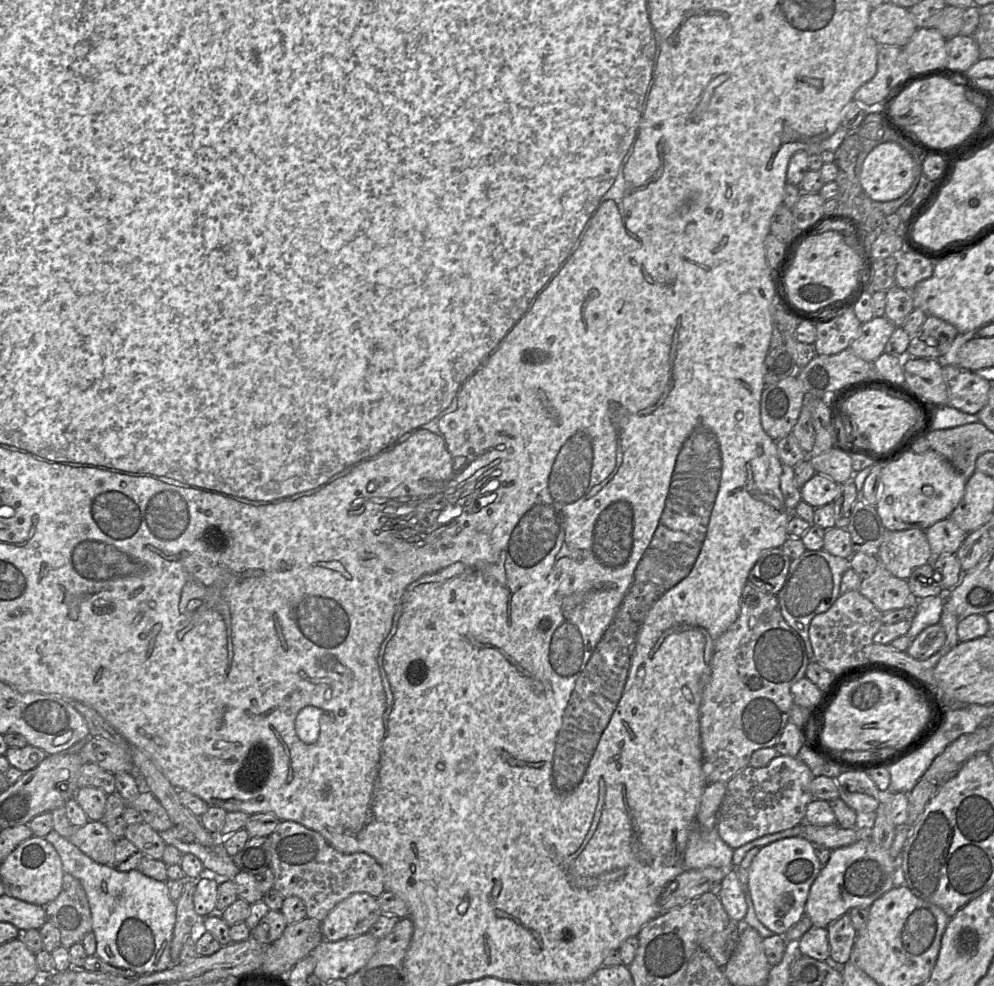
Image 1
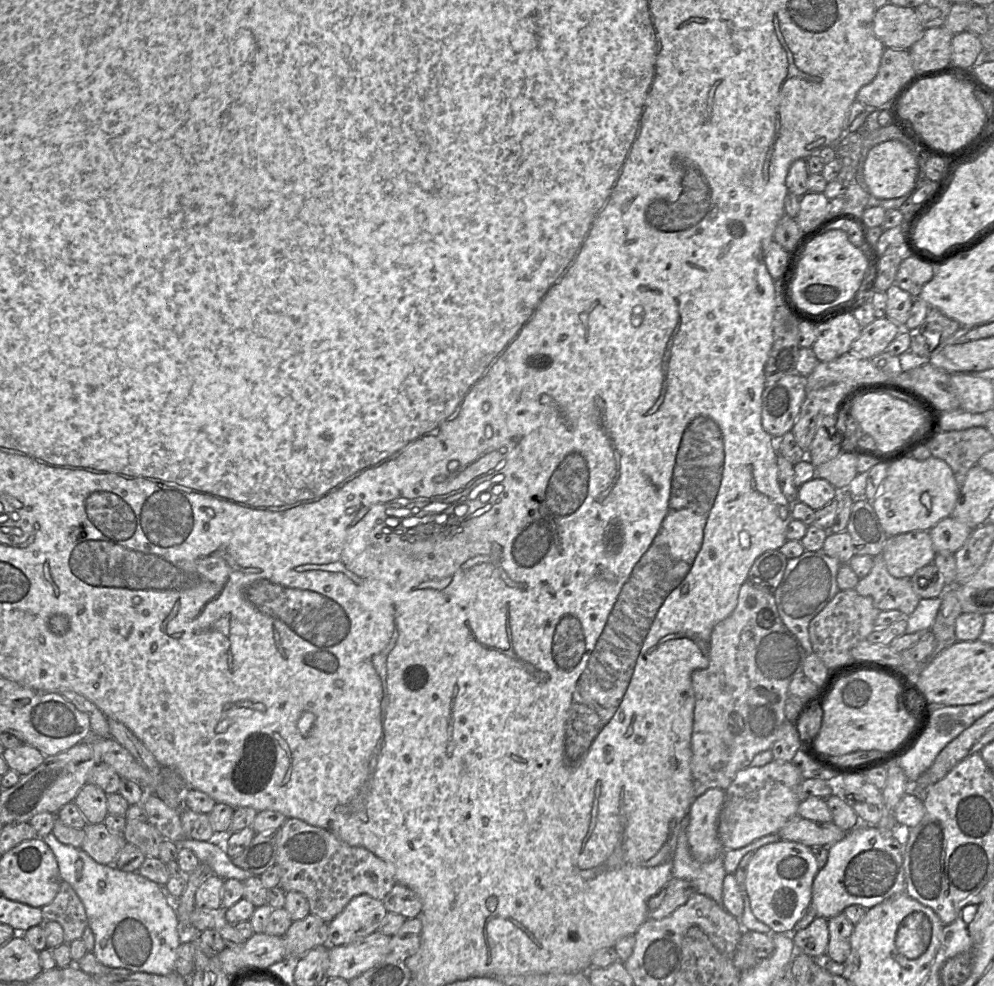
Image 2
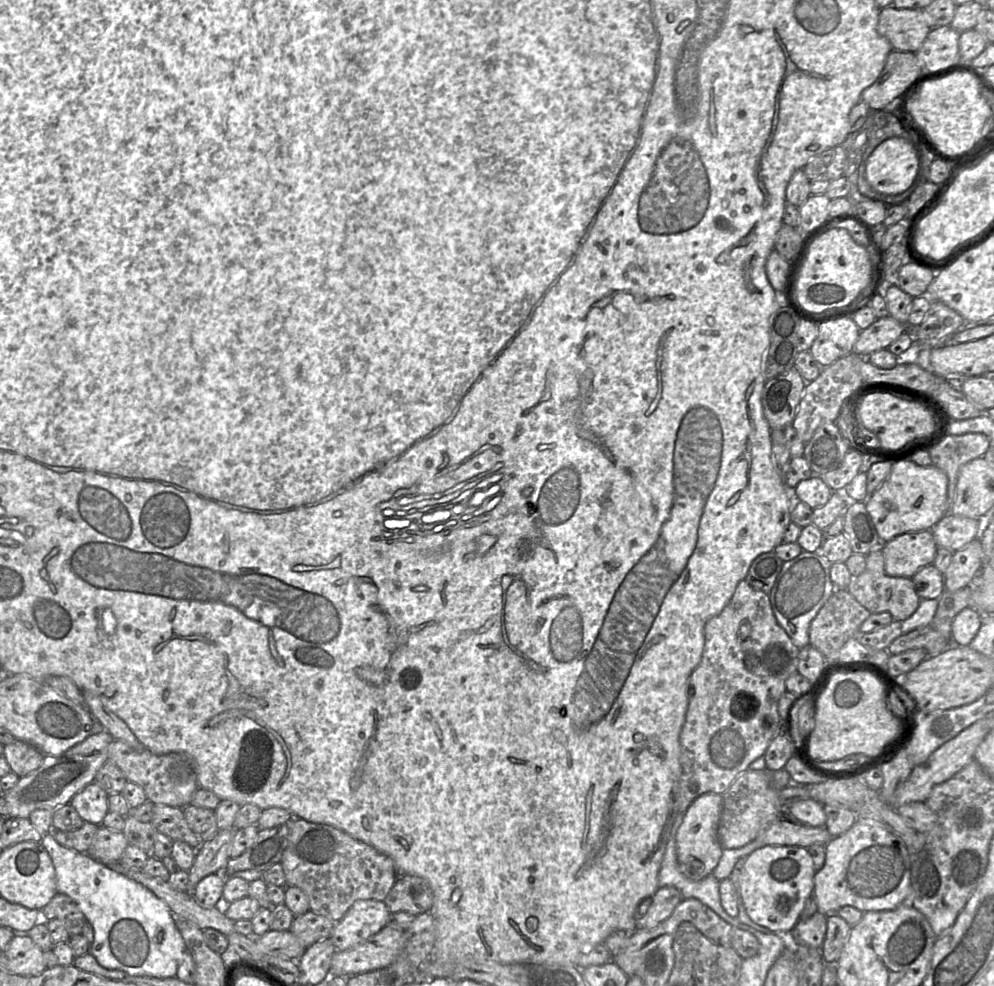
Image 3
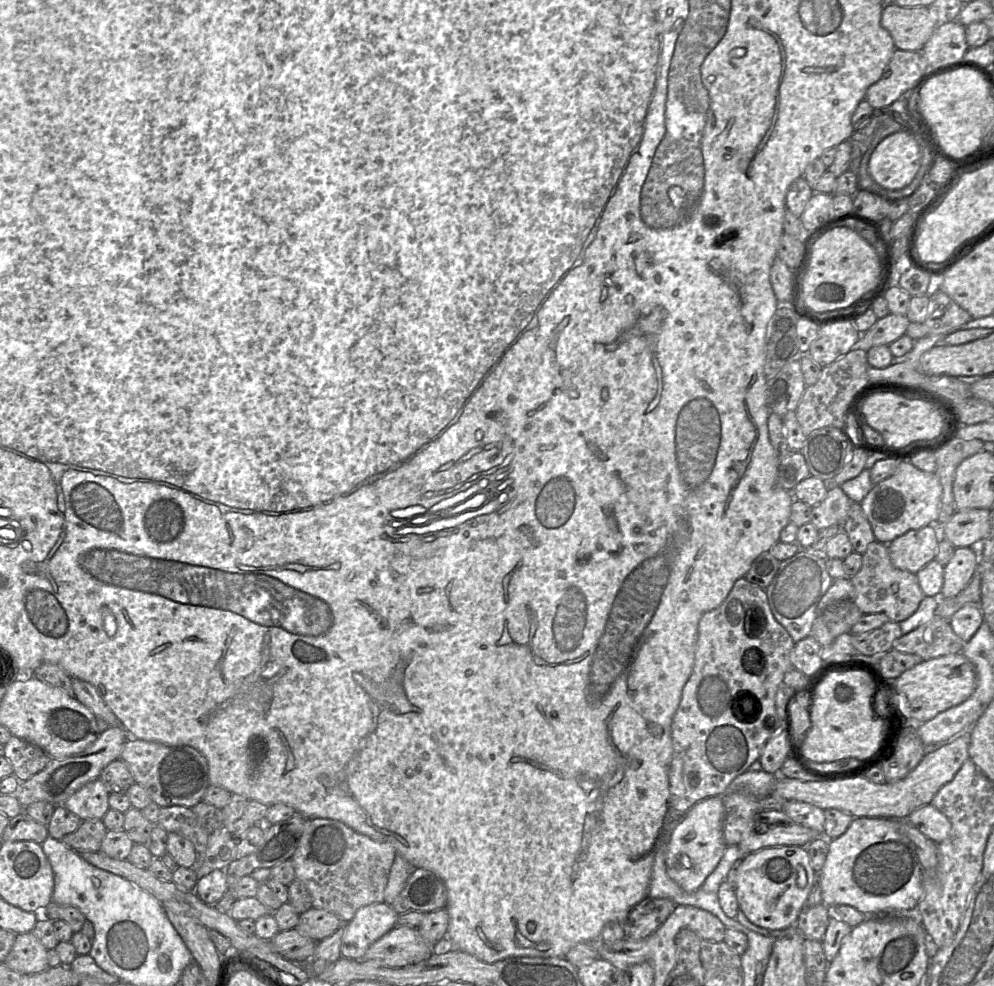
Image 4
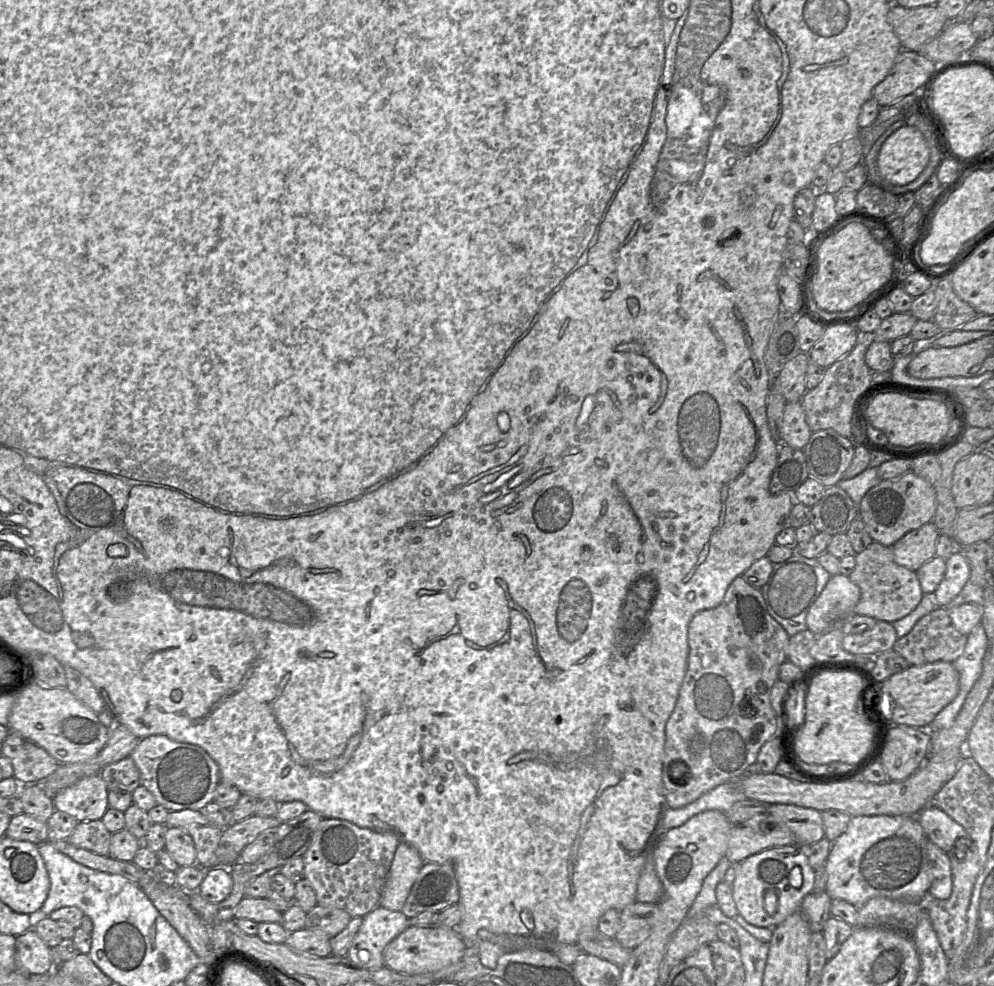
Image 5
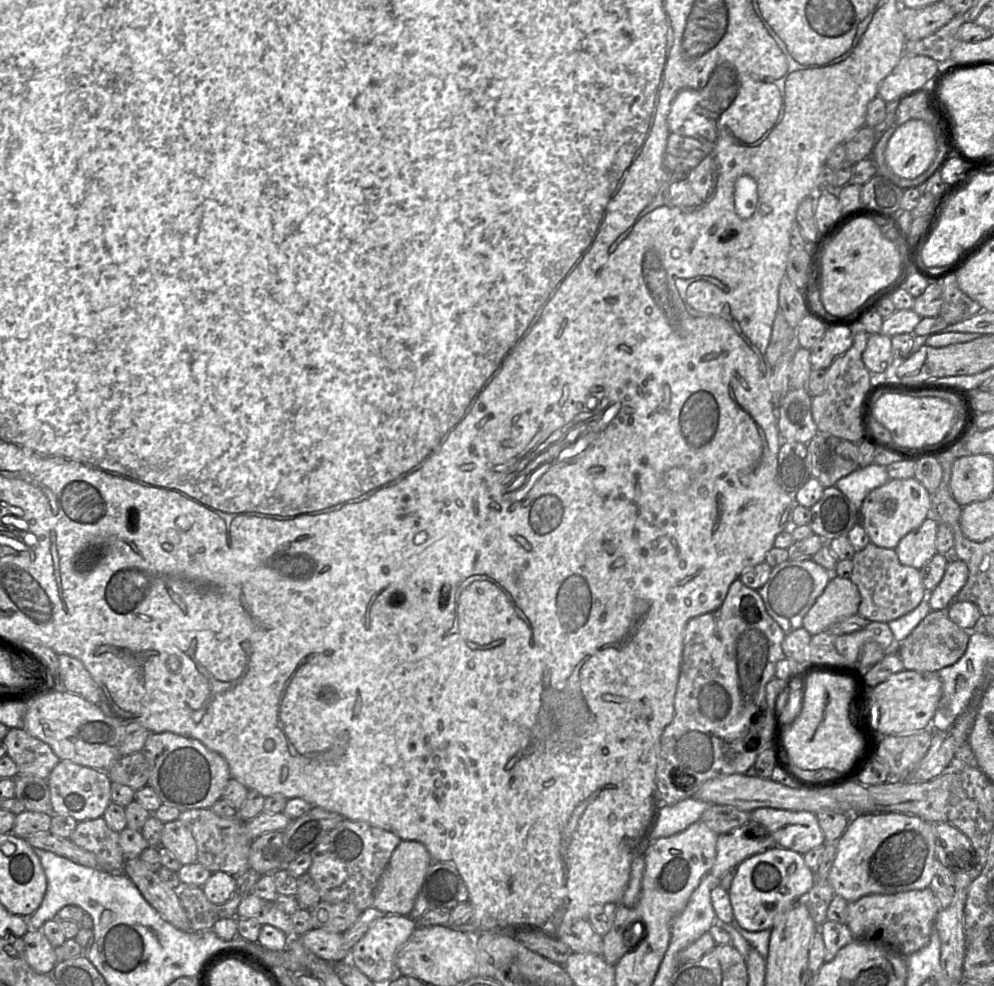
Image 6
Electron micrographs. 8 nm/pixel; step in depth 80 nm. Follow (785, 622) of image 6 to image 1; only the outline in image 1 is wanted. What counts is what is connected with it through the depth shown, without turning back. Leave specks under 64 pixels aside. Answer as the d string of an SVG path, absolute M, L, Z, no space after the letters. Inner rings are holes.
M806 549L801 556L791 560L785 583L778 592L777 599L784 620L803 639L809 662L815 661L809 638L811 620L816 615L826 612L841 595L841 579L849 568L851 568L850 559L834 556L824 549Z

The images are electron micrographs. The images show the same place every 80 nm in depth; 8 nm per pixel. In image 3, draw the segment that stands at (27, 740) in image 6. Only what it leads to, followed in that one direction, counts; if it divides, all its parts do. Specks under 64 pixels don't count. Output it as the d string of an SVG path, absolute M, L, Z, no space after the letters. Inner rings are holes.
M18 740L4 746L2 755L6 759L11 772L19 778L25 777L38 769L45 758L45 755L38 749Z

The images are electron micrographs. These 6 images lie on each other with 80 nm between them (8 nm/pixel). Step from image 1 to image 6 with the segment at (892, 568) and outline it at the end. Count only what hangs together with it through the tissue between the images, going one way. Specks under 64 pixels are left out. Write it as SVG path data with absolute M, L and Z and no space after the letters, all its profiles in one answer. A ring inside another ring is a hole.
M928 517L916 529L906 534L895 551L902 565L920 570L936 555L936 536L938 523Z

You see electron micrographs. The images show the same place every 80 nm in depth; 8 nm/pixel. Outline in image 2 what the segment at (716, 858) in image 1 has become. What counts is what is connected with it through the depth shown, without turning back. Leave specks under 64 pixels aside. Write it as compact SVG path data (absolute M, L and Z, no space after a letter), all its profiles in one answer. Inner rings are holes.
M689 812L682 819L677 839L677 846L672 867L672 877L690 881L697 894L708 896L718 905L723 906L722 889L726 872L723 856L718 856L708 863L696 861L689 848L687 828L690 823Z

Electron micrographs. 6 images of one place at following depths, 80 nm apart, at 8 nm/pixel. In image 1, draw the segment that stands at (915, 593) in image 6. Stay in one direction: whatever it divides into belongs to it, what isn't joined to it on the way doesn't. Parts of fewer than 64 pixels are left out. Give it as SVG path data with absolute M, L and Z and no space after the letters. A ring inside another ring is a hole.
M879 560L873 574L862 580L858 591L881 613L916 607L918 602L909 588L908 581L892 575Z

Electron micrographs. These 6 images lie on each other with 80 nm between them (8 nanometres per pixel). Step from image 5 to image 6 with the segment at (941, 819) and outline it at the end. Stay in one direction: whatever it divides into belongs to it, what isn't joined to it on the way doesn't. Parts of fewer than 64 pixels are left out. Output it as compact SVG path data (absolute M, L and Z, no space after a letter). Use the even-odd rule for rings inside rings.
M949 822L931 824L934 826L936 859L954 873L970 869L975 851L967 836Z

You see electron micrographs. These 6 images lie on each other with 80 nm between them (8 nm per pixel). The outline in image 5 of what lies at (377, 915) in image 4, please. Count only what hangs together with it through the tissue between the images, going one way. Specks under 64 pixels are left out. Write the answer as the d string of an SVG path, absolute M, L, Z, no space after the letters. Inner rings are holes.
M377 906L363 917L347 958L359 968L382 968L385 966L383 960L385 947L408 927L408 918L401 911Z

